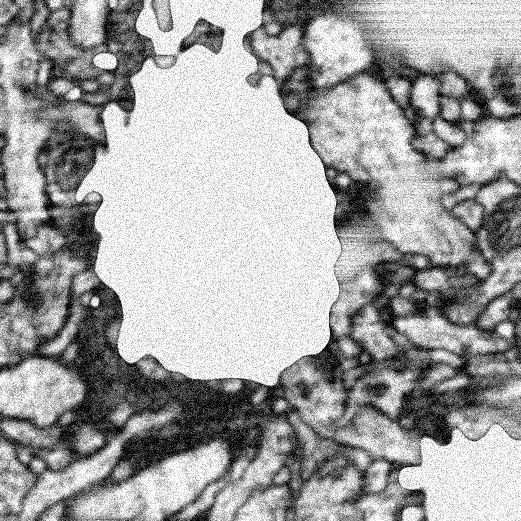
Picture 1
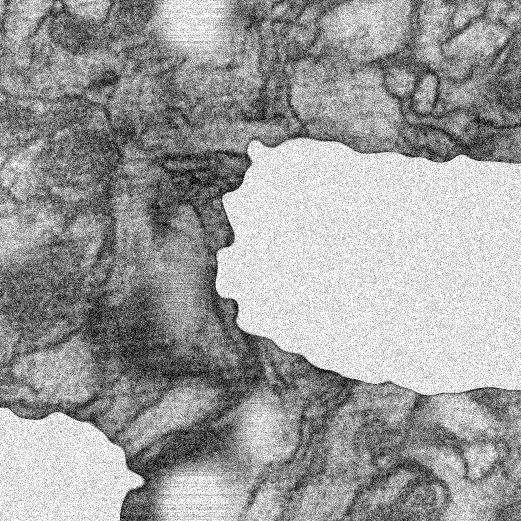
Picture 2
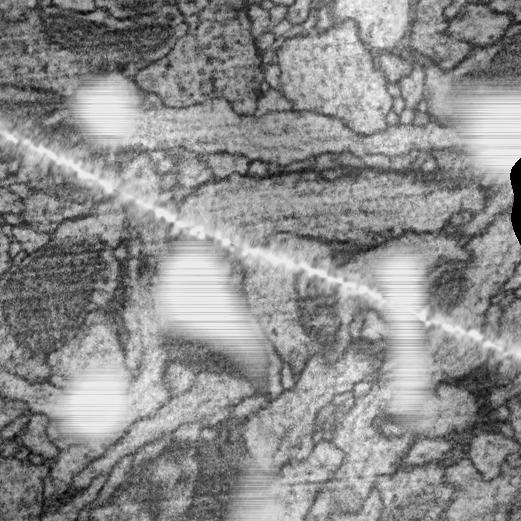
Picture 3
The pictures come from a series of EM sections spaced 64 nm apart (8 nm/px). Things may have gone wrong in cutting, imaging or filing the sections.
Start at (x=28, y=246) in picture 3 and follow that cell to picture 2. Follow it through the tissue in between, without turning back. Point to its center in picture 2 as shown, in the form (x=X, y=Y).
(x=11, y=248)

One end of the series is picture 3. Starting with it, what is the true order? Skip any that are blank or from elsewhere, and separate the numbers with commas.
3, 2, 1

